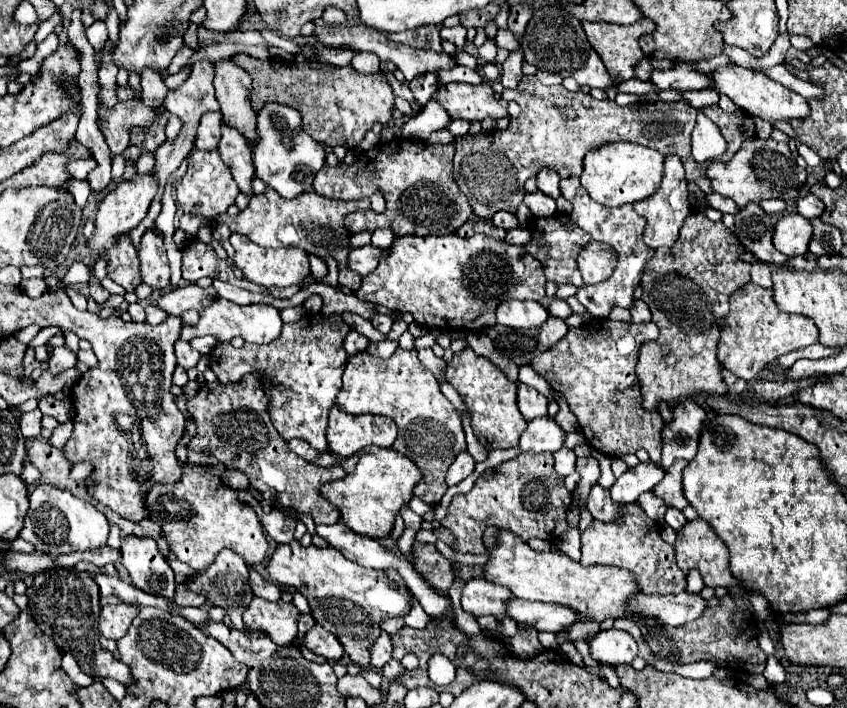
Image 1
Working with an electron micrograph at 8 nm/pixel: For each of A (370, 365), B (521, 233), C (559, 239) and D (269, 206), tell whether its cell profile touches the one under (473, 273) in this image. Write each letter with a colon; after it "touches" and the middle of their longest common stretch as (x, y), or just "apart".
A: apart
B: touches (514, 244)
C: touches (538, 260)
D: touches (360, 284)

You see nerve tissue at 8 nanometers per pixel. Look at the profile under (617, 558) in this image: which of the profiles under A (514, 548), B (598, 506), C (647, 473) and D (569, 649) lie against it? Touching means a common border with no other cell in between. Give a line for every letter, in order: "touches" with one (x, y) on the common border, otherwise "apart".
A: touches (614, 566)
B: touches (609, 521)
C: touches (628, 503)
D: apart

